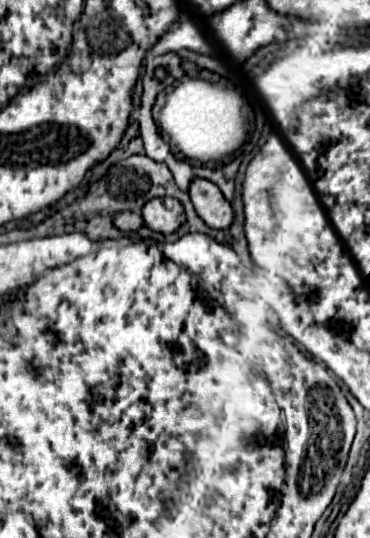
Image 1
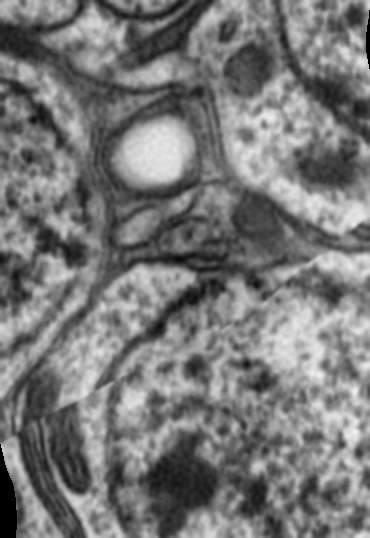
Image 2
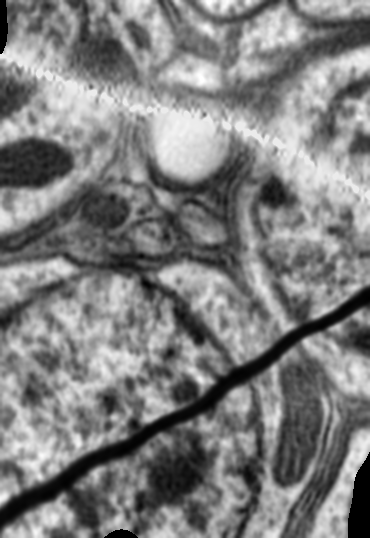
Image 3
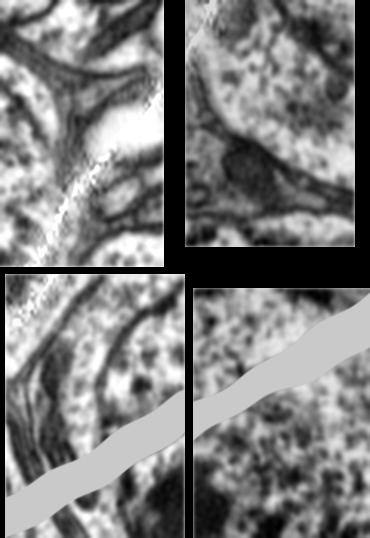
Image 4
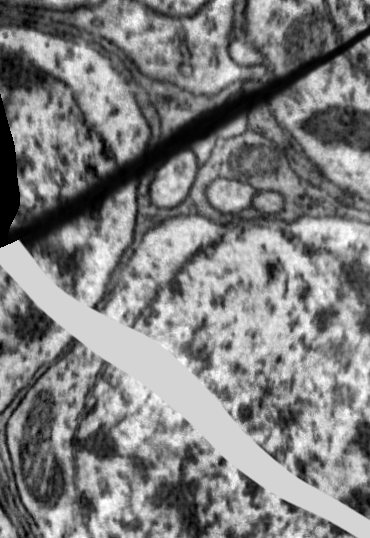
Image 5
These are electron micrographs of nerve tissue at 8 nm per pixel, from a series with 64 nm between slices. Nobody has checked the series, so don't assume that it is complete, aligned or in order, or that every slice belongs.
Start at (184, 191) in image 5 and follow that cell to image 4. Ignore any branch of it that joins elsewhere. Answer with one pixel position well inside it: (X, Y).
(116, 201)

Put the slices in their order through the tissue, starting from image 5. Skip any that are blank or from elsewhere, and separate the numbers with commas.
5, 1, 3, 2, 4

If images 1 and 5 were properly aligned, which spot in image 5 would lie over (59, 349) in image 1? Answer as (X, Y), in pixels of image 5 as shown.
(315, 333)

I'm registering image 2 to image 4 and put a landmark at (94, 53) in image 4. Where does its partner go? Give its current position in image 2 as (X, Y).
(121, 69)

